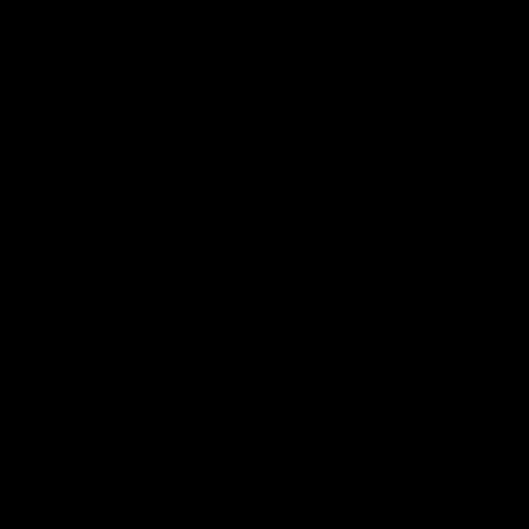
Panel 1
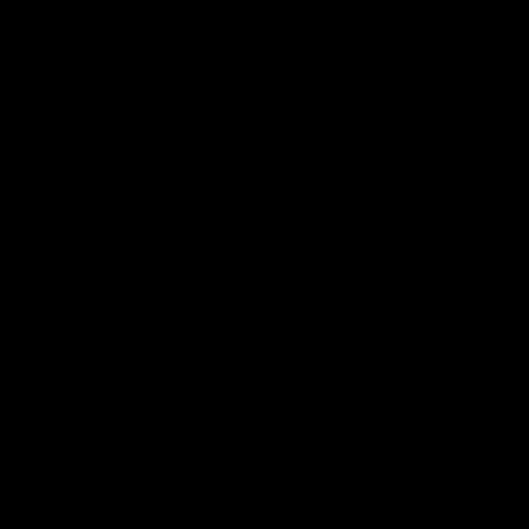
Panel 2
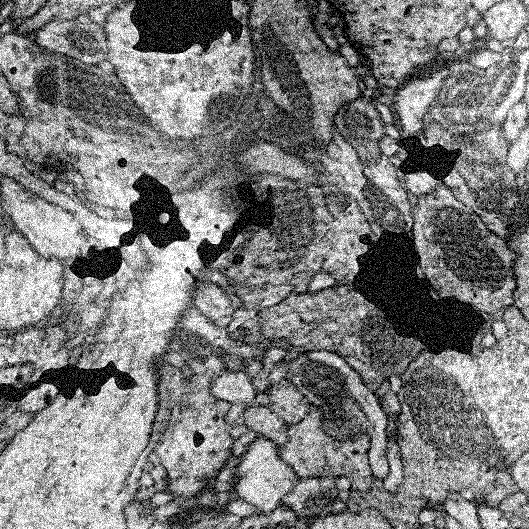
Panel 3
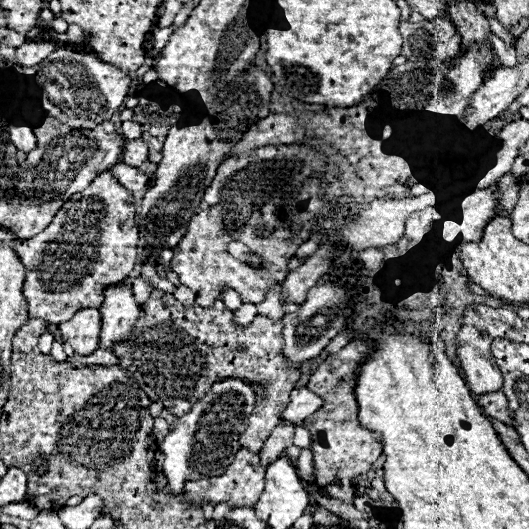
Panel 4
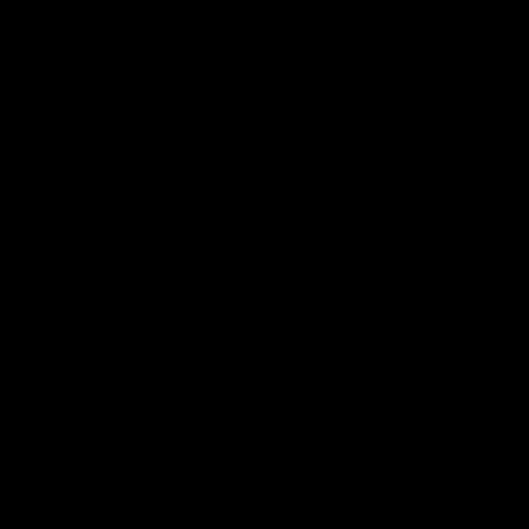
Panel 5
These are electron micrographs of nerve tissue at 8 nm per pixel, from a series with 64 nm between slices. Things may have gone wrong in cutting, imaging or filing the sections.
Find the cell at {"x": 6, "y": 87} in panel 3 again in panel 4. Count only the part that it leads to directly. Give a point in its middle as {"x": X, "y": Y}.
{"x": 487, "y": 103}

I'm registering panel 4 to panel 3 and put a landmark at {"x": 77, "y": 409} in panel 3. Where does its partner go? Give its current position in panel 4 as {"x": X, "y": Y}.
{"x": 439, "y": 393}

